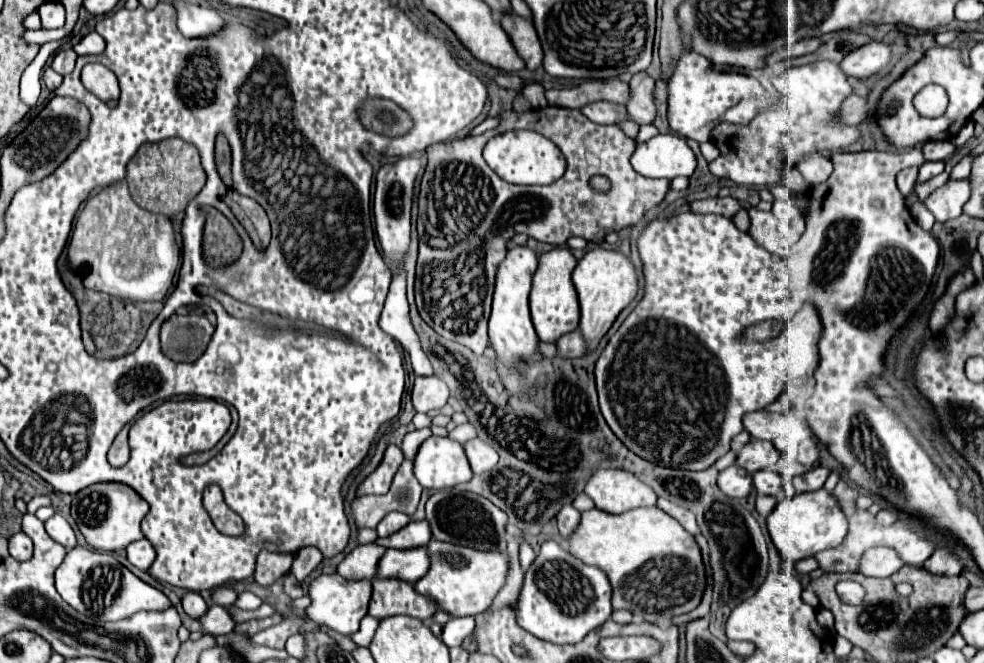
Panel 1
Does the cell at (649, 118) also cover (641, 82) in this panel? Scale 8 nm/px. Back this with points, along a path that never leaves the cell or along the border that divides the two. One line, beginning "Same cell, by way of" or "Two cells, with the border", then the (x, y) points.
Same cell, by way of (645, 100)

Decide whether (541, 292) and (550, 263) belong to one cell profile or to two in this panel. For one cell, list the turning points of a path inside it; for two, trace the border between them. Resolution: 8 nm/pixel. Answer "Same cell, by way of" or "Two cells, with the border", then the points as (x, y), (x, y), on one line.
Same cell, by way of (547, 278)

